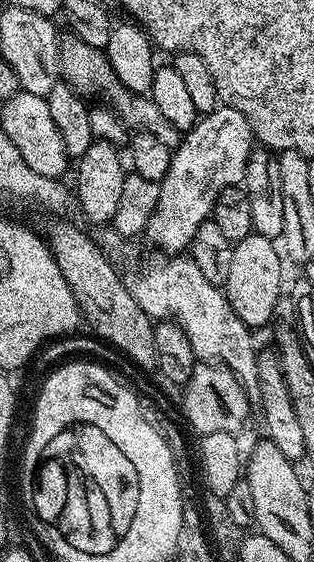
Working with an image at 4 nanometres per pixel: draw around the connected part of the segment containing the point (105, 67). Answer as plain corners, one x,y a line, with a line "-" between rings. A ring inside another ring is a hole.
74,35
64,36
60,40
60,74
68,84
74,86
85,97
101,95
108,101
108,106
119,114
122,121
133,131
144,131
157,136
161,143
172,151
182,141
182,130
169,122
165,115
161,114
157,105
151,101
150,96
131,93
117,79
106,54
97,48
90,47
84,40

